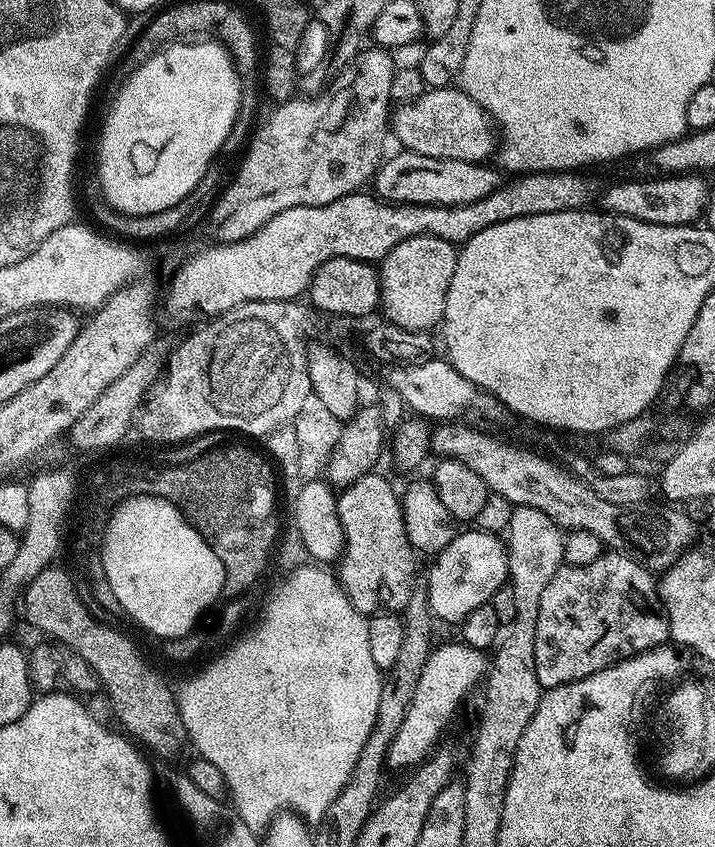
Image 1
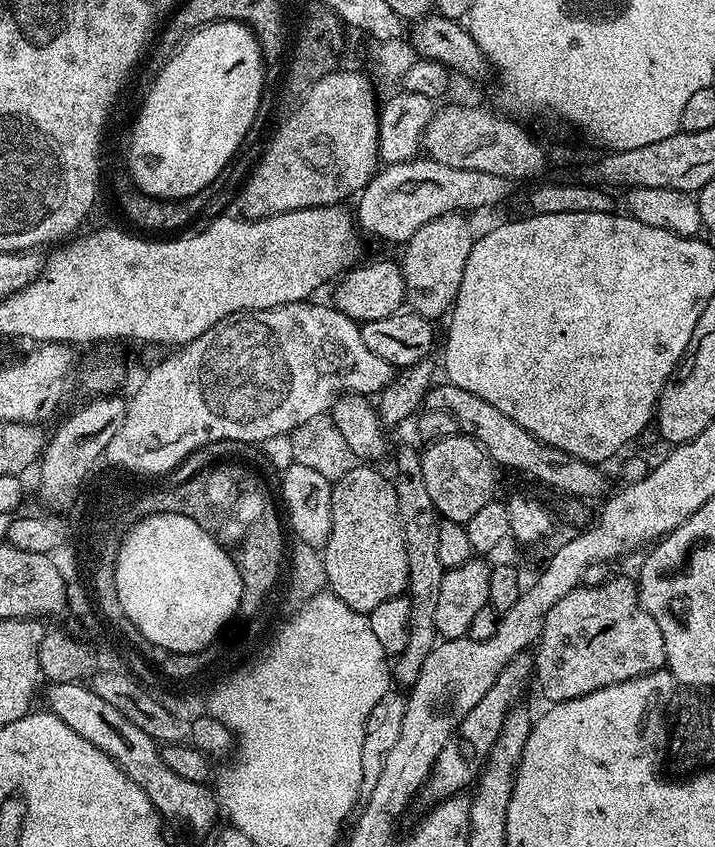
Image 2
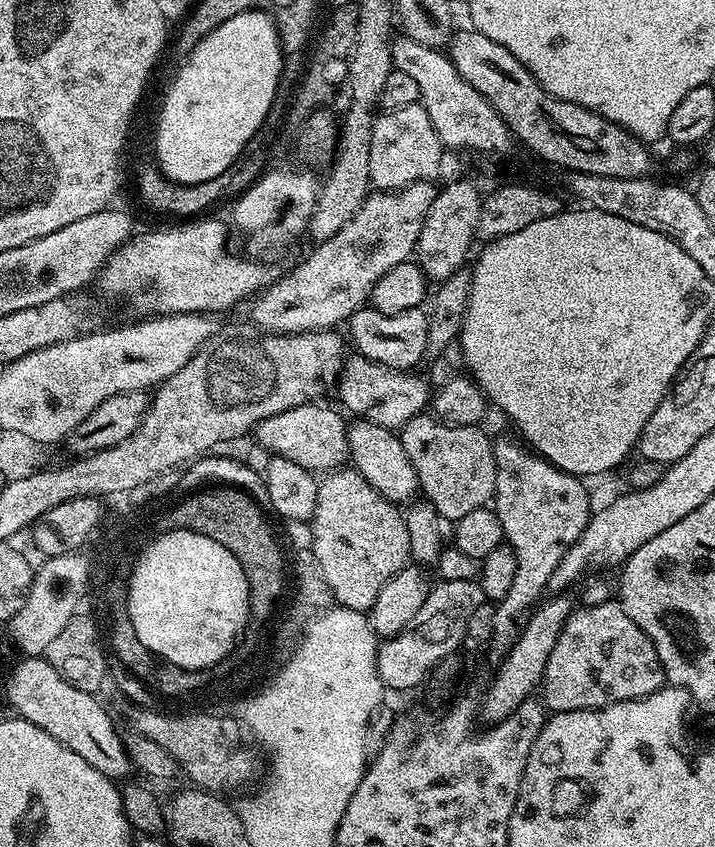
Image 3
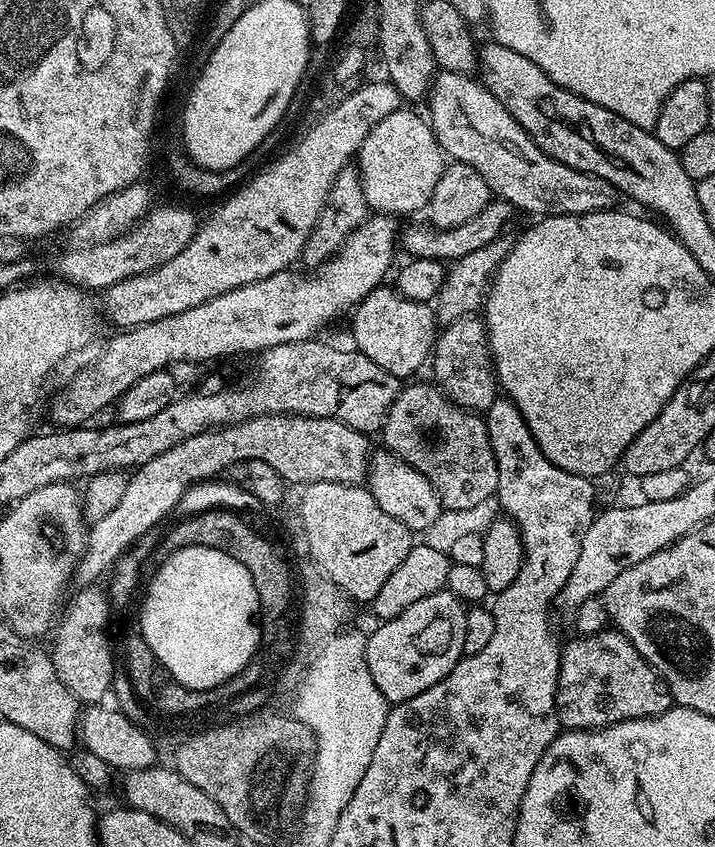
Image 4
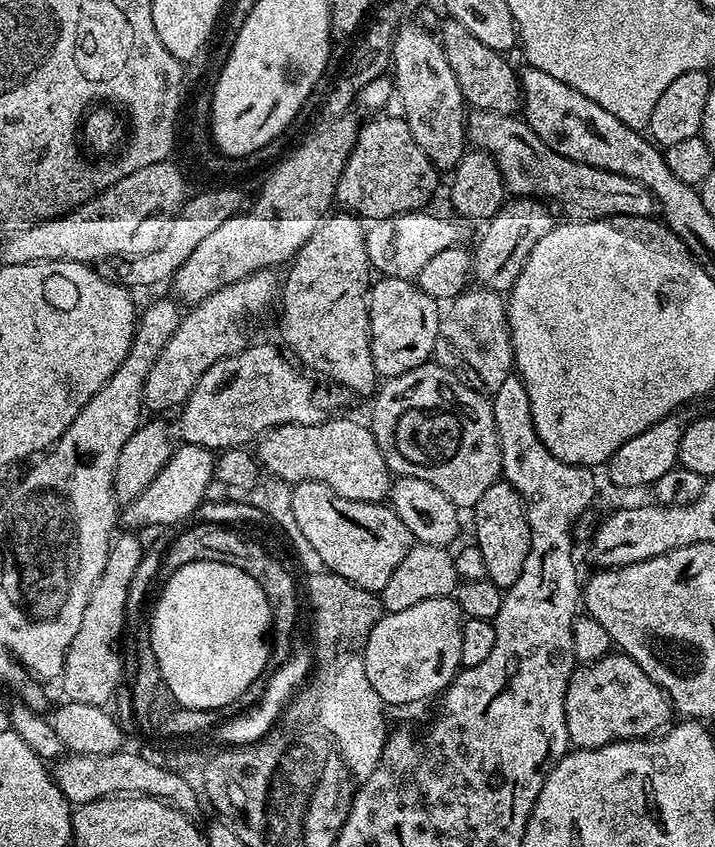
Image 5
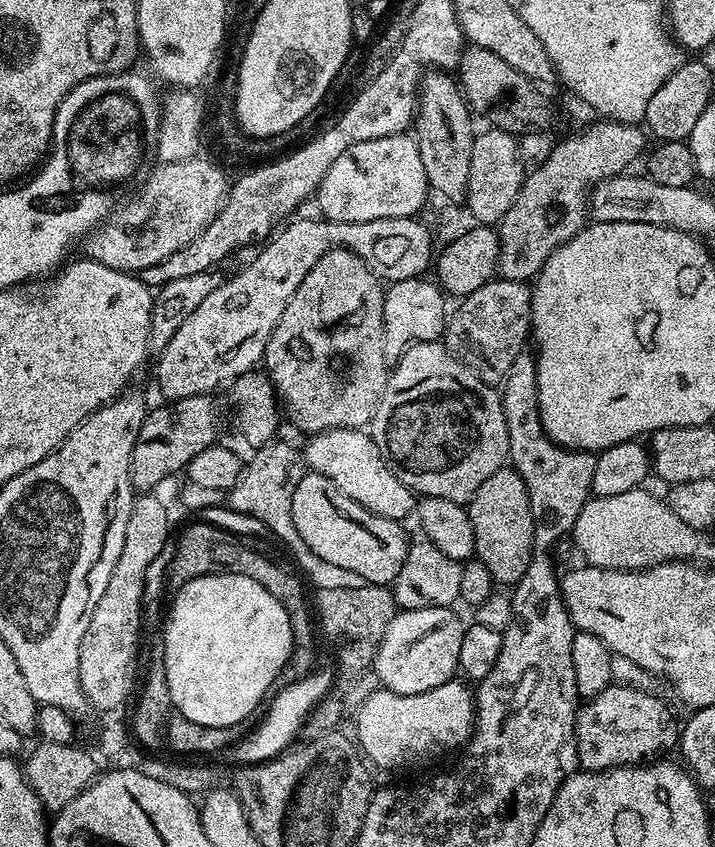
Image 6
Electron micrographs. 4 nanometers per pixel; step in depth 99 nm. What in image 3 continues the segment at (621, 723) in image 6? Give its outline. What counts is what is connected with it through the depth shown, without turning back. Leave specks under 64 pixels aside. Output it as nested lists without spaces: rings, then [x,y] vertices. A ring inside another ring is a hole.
[[[615,599],[605,604],[577,607],[566,618],[554,650],[550,650],[544,679],[542,703],[549,713],[605,708],[614,702],[637,700],[665,687],[664,667],[654,642],[622,610]]]

